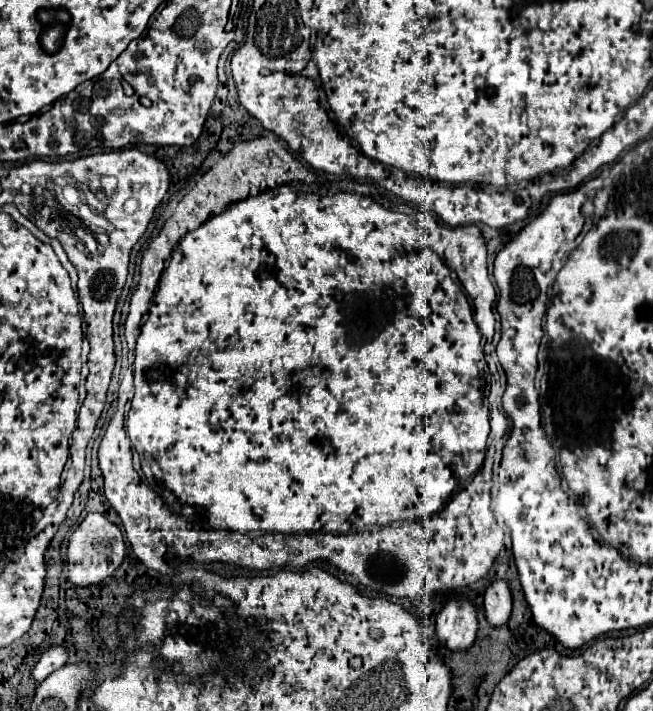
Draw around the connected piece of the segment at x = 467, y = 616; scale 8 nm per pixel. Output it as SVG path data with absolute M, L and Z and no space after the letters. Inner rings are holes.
M450 600L436 618L436 638L448 650L468 650L476 640L476 608L464 600Z

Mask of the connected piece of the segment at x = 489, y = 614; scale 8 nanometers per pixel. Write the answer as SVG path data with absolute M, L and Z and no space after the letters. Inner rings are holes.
M504 580L494 582L486 594L484 594L484 610L486 610L486 622L492 628L500 628L508 622L510 610L512 610L512 596L510 588Z

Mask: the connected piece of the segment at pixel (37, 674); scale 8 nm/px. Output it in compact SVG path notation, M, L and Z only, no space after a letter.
M50 646L50 648L42 654L42 658L38 660L38 664L34 666L32 678L34 678L36 682L46 680L54 670L62 668L62 666L66 664L66 660L68 660L68 650L66 650L66 646Z

